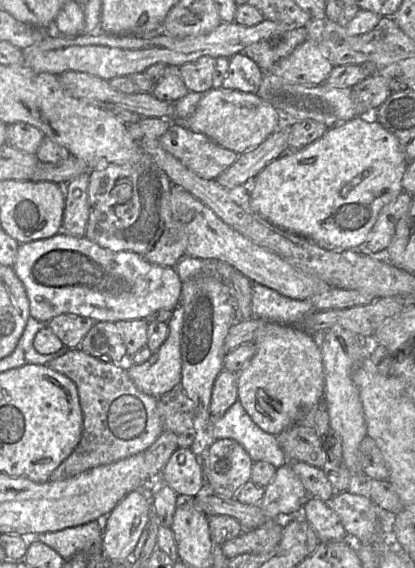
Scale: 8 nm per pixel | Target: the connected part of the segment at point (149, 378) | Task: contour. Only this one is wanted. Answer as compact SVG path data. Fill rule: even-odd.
M178 305L167 322L169 331L166 341L148 361L140 365L126 363L128 375L136 387L157 399L181 386L183 315L183 307Z

